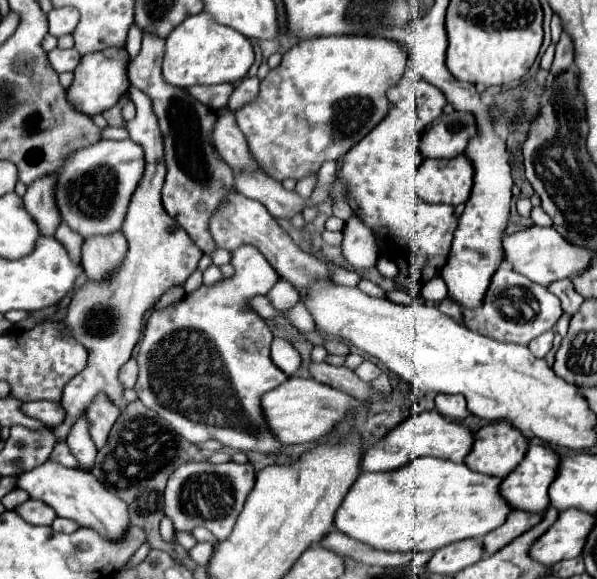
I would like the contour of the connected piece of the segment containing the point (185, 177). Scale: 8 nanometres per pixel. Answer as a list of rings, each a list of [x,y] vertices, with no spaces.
[[[144,34],[142,50],[128,66],[128,78],[130,84],[134,84],[152,98],[152,106],[164,136],[164,160],[168,174],[162,188],[162,206],[168,212],[168,216],[174,218],[186,230],[192,242],[206,256],[212,256],[216,250],[216,242],[210,234],[208,222],[212,214],[220,208],[220,204],[226,200],[226,196],[234,192],[234,172],[220,158],[212,144],[212,130],[218,120],[218,114],[206,108],[194,96],[186,94],[186,90],[176,88],[164,80],[162,56],[164,40]]]

